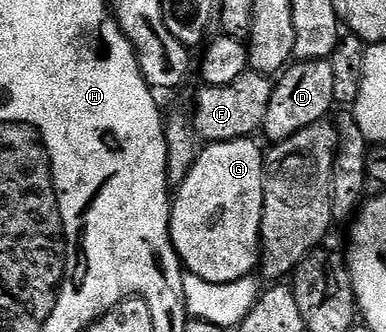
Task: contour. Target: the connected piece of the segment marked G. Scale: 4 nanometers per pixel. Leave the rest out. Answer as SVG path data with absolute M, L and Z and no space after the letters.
M255 139L208 144L172 200L172 245L187 271L211 284L252 276L260 258L264 158Z

